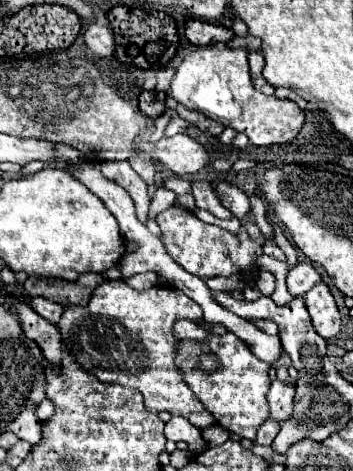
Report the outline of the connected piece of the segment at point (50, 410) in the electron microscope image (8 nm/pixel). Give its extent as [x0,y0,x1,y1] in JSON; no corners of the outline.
[36,399,58,421]

